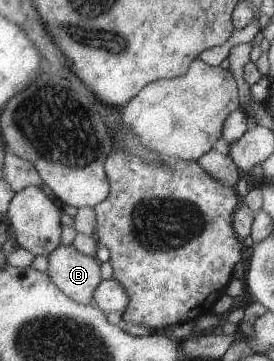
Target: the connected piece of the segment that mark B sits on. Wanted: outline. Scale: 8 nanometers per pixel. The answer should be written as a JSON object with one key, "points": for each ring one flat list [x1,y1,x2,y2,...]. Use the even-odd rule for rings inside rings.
{"points":[[73,243,63,246,58,245,56,250,49,254,49,277,57,284,70,298,77,303,95,304,94,293,103,281,101,263,96,257,84,254,78,250]]}

